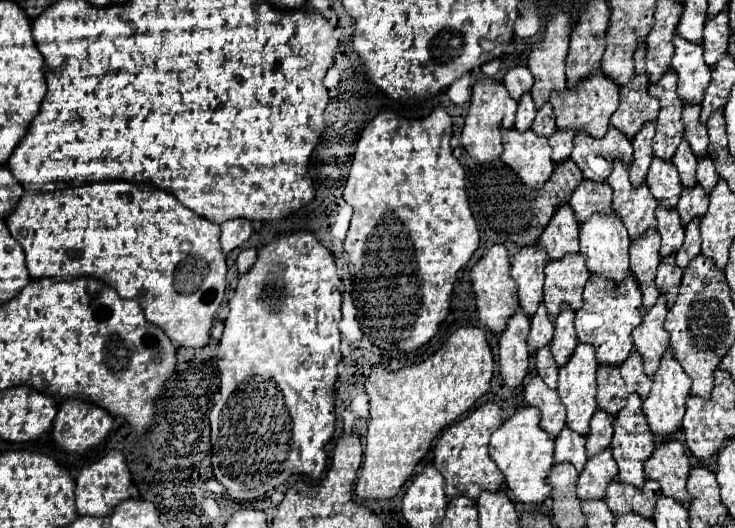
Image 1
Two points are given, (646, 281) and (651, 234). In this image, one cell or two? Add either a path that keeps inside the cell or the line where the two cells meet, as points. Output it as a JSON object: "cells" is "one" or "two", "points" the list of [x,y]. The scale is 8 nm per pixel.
{"cells":"one","points":[[644,277]]}

